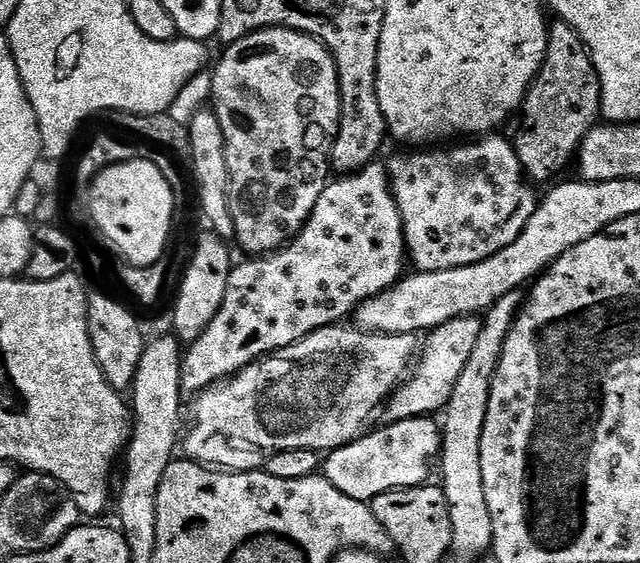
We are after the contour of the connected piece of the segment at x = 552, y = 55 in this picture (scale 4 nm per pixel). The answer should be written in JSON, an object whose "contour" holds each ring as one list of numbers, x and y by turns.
{"contour":[[554,20,549,23,549,27,548,48,544,56,544,64,537,78,534,79,534,83,530,85,530,91,526,93,526,100,520,111,522,123,518,126,518,135,513,135,512,138,514,151,520,160,522,170,527,179,534,184,553,183,559,177,557,174,569,162,571,165,575,161,578,149,582,147,584,136,588,136,588,132,593,126,599,125,602,118,602,85,590,59,590,51,580,40,578,33,566,22]]}

